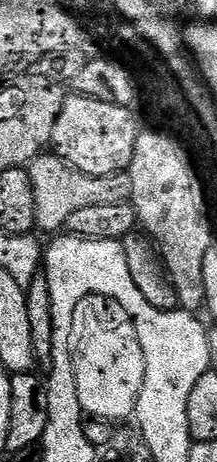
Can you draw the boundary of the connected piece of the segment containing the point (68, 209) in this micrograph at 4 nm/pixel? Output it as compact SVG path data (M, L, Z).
M55 154L36 156L31 164L27 165L27 170L30 174L30 182L34 186L36 228L41 233L59 233L77 210L83 210L89 206L116 204L117 202L126 204L132 199L134 182L130 182L130 174L127 171L102 174L101 176L82 174L82 170L70 166L63 158Z

